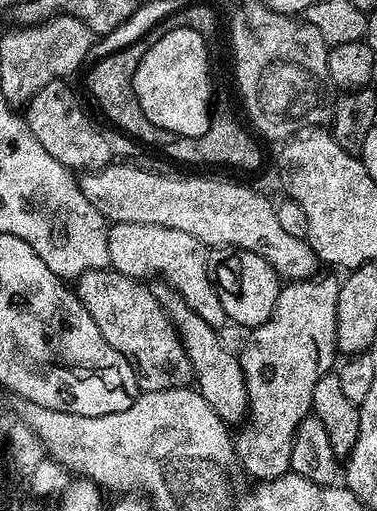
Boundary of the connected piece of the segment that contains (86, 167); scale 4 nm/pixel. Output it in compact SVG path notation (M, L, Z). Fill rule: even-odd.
M54 80L49 86L37 90L35 97L25 105L25 119L33 138L37 138L57 162L79 174L96 172L112 163L113 157L103 137L104 129L91 121L78 94L69 85L67 80Z

